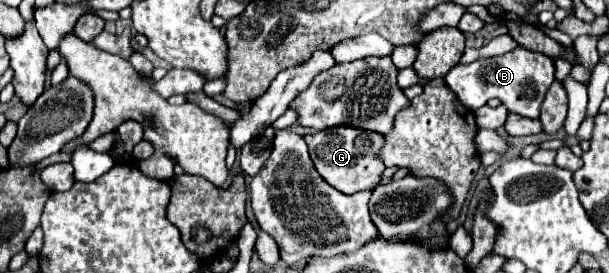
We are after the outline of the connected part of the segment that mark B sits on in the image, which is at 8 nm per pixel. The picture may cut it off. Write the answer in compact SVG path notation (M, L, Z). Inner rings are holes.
M517 46L513 52L503 54L503 56L493 56L493 58L479 58L471 64L457 64L451 68L445 76L449 88L457 94L461 104L467 108L479 108L483 106L489 98L499 98L509 112L521 114L527 118L539 118L539 106L553 84L555 78L555 66L553 60L545 54L525 50L523 46ZM531 82L535 84L535 98L529 96Z

